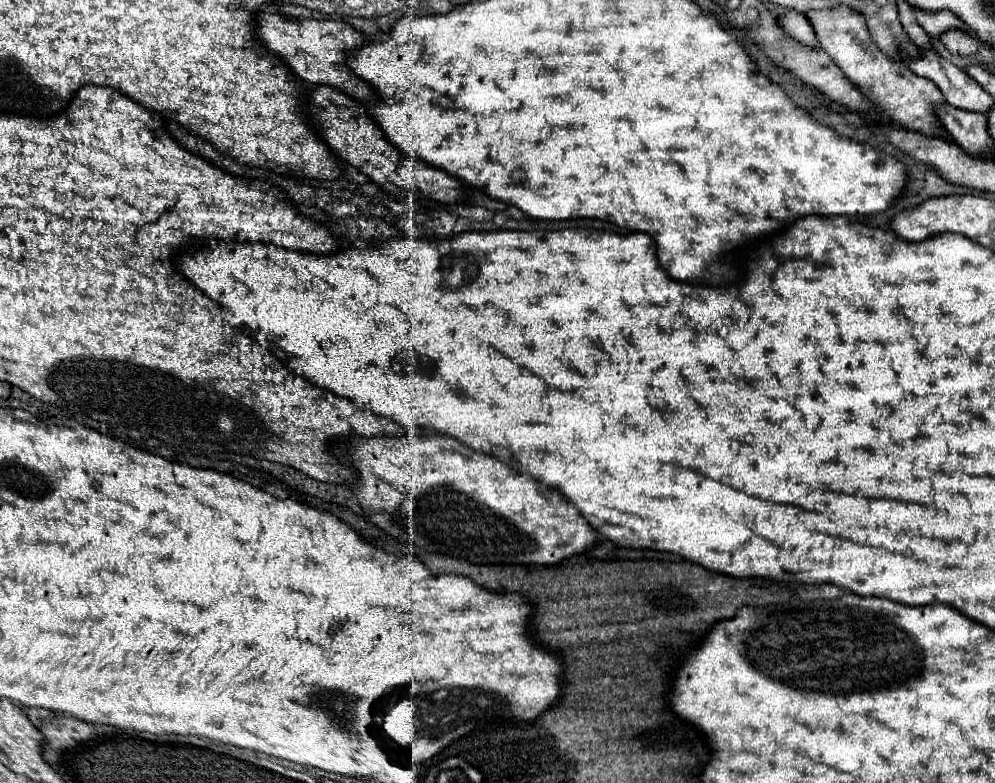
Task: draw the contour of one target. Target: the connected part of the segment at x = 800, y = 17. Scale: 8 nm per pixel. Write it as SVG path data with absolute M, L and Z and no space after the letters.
M787 11L785 15L777 15L779 27L799 45L803 47L819 47L819 41L815 39L815 31L811 27L811 21L807 15L797 11Z

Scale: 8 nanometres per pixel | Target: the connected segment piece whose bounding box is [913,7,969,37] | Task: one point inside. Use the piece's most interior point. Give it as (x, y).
(935, 23)

